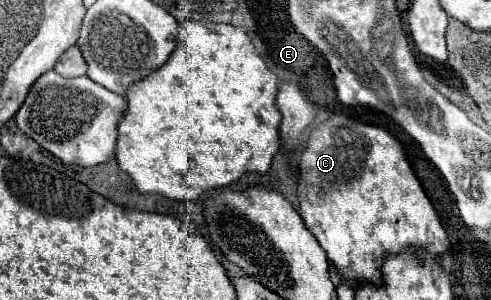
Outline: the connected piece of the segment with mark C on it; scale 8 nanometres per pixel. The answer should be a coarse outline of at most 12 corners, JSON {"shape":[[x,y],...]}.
{"shape":[[332,113],[300,155],[300,215],[328,261],[450,249],[404,145]]}

